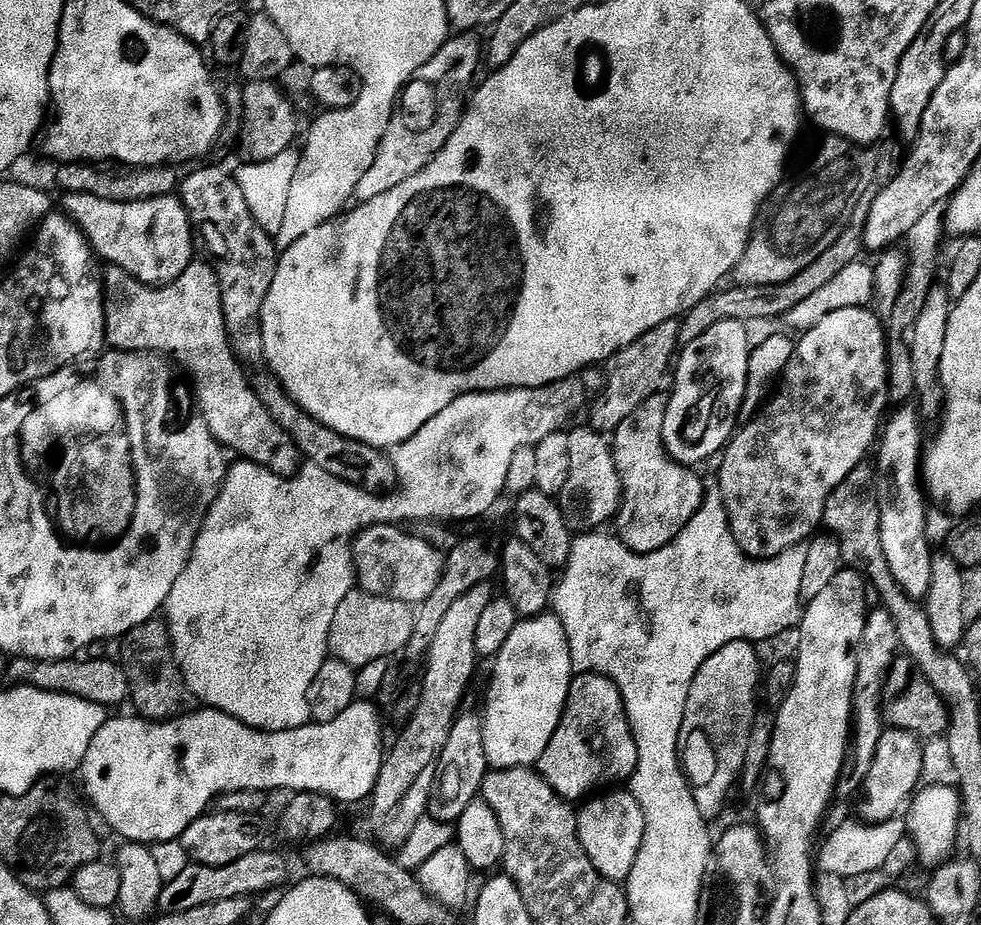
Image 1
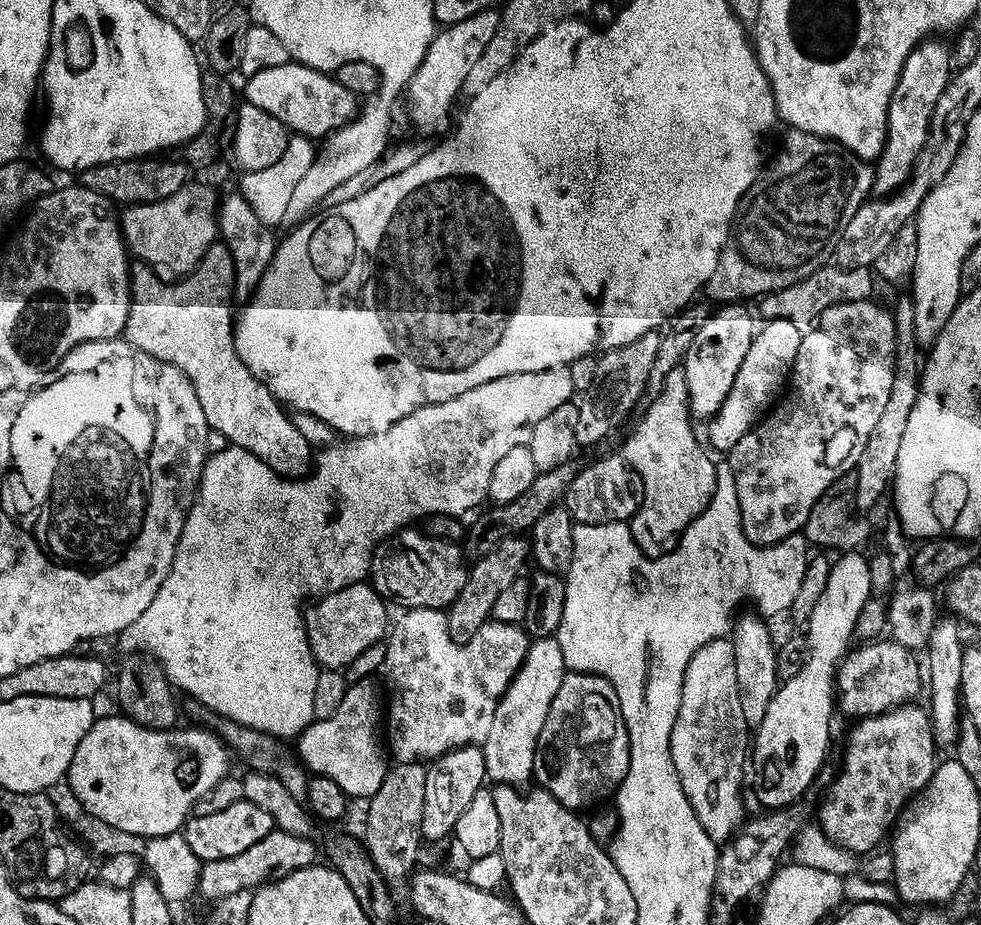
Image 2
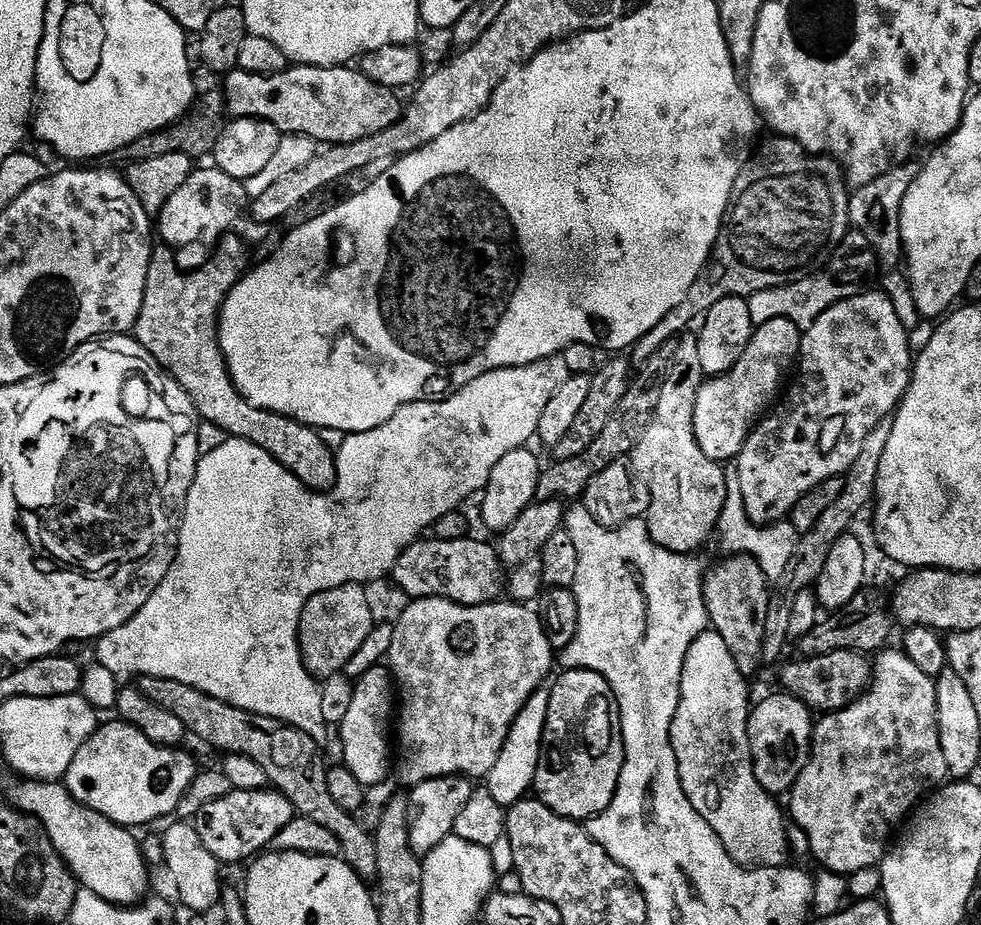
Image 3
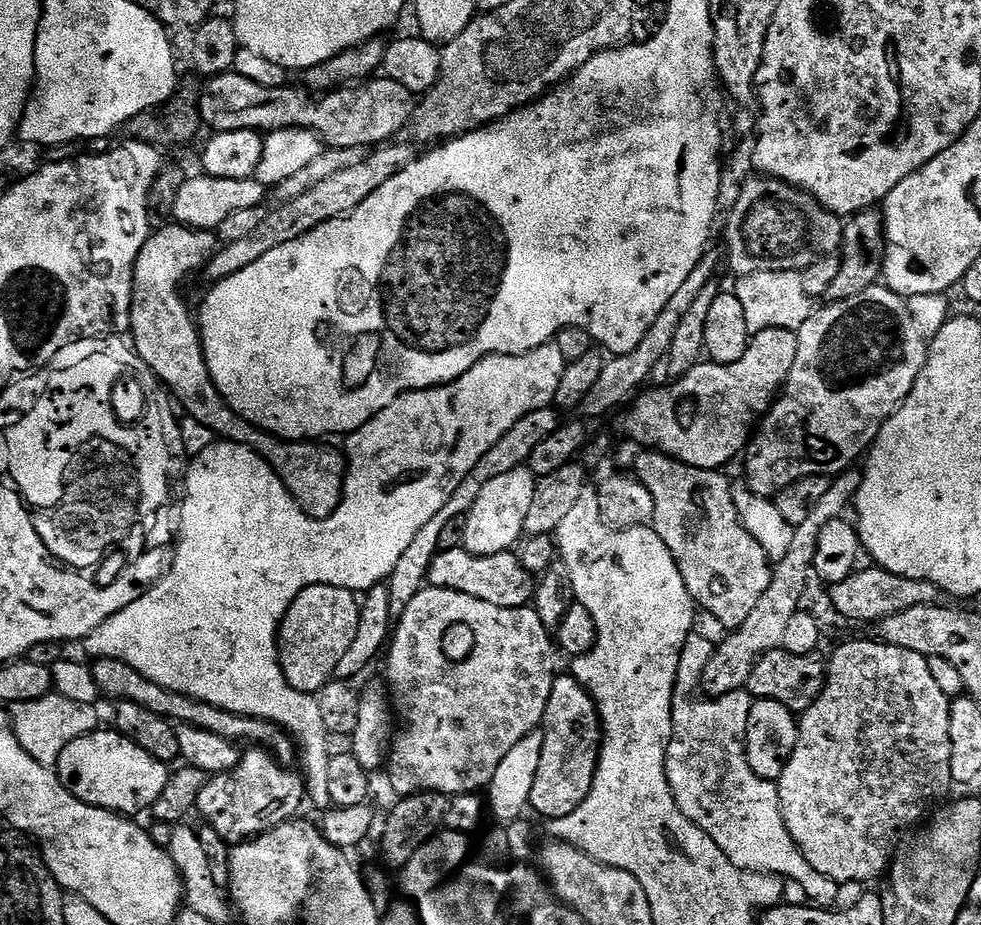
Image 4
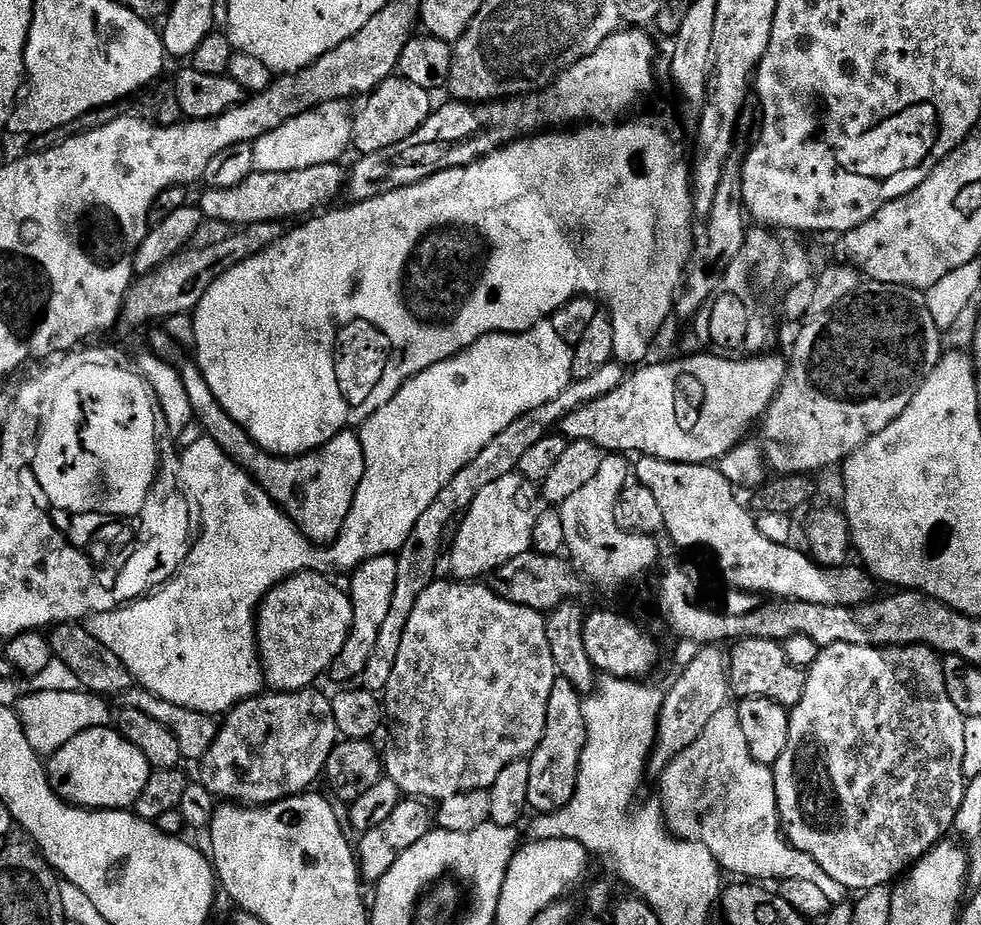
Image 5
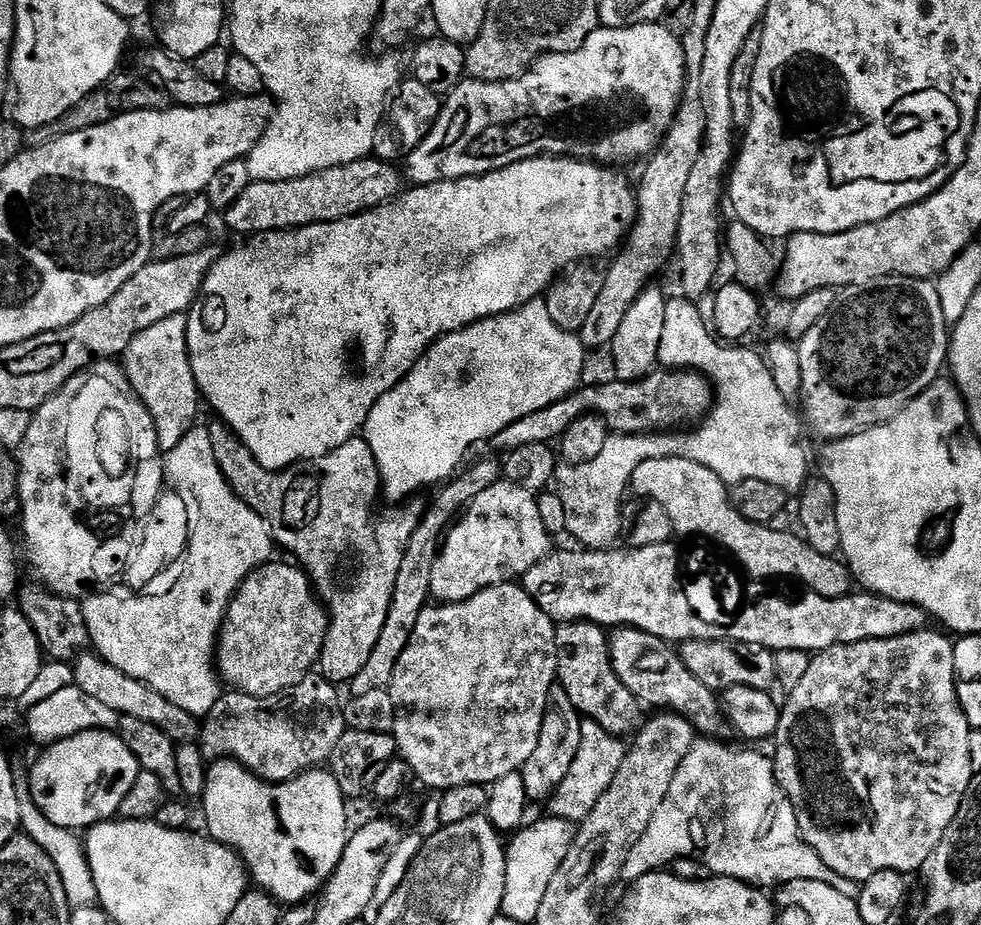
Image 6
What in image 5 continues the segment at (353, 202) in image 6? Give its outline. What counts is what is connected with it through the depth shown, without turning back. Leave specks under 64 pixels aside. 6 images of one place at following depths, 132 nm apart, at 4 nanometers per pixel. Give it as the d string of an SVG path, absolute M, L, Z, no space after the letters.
M329 162L327 164L323 164L322 166L306 166L306 170L286 170L285 172L252 172L247 176L242 182L238 182L238 186L234 186L233 188L208 188L204 190L204 193L200 196L200 201L198 201L198 207L200 213L204 215L206 220L221 220L222 222L226 222L227 224L233 226L243 226L245 224L253 224L254 222L289 222L288 220L295 221L297 218L308 218L313 214L319 213L321 210L327 209L329 207L328 204L332 199L335 198L336 195L343 193L346 188L346 172L345 169L340 169L341 165L336 162Z

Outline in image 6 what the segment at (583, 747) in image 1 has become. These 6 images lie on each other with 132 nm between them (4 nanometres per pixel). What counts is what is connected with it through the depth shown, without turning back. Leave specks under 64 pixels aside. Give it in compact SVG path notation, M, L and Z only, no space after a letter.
M558 682L553 684L546 698L546 710L542 718L542 730L538 734L538 746L534 746L534 754L530 754L522 769L529 801L547 801L549 796L556 793L558 786L562 786L562 778L570 774L574 754L578 754L578 742L582 742L581 719L566 690Z

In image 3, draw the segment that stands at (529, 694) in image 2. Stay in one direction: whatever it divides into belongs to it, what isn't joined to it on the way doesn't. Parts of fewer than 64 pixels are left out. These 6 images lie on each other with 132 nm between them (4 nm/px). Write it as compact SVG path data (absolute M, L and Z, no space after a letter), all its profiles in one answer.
M542 687L530 697L526 706L522 706L498 758L494 762L494 770L490 770L490 774L486 778L486 786L490 790L490 794L494 794L494 802L511 806L517 804L519 800L525 799L533 791L549 702L550 691L547 687Z

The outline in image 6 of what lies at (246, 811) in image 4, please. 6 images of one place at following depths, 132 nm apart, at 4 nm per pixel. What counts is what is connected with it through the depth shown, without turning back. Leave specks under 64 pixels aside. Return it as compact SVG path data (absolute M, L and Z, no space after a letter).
M309 674L294 686L273 696L251 696L235 690L225 691L214 702L200 725L198 743L205 760L215 762L222 759L237 760L243 768L249 768L255 776L269 784L281 784L321 767L323 762L331 761L338 738L346 731L342 699L337 685L331 684L319 674Z

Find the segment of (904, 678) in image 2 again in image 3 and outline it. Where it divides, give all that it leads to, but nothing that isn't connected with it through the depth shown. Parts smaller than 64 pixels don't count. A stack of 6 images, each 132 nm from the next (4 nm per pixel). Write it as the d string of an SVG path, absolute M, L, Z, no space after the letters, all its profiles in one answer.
M838 650L821 656L795 658L780 672L780 685L789 696L798 698L813 713L840 712L848 704L864 695L872 683L872 666L863 652Z

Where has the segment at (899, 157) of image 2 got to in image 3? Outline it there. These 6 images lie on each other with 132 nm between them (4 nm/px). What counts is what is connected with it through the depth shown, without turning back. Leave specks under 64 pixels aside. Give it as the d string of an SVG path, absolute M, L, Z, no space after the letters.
M913 162L897 163L886 174L874 178L866 186L855 189L848 197L848 222L855 231L866 234L870 246L876 252L879 267L884 270L896 270L905 259L904 244L900 241L900 219L902 218L902 202L906 198L906 190L918 178L921 165Z

